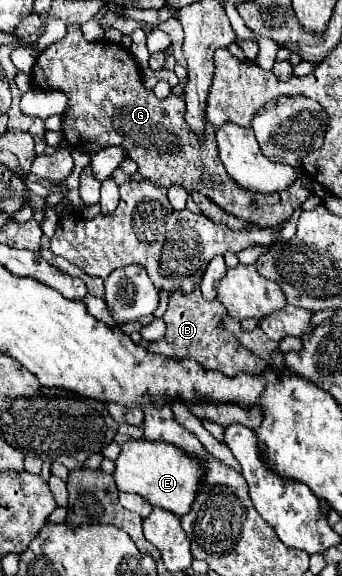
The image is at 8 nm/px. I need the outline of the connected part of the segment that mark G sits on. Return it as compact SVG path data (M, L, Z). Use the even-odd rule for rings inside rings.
M69 24L67 36L39 54L33 66L33 78L33 86L61 90L69 96L63 136L73 148L91 154L99 148L121 146L127 150L127 156L139 164L139 174L153 184L163 188L181 184L187 192L197 188L225 212L257 226L279 226L311 196L303 186L305 172L301 168L297 180L281 192L259 194L235 186L227 170L223 170L223 162L219 162L215 128L207 122L207 138L195 138L195 134L191 134L183 118L183 94L169 94L159 100L153 90L143 84L141 68L125 46L107 40L89 42L83 38L79 24Z

